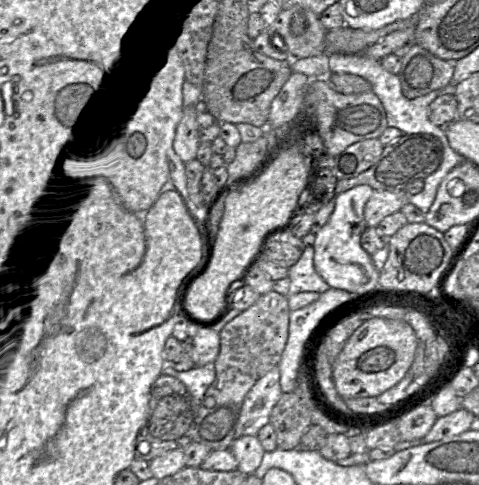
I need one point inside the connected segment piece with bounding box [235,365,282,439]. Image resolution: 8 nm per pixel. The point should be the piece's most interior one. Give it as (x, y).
(257, 405)

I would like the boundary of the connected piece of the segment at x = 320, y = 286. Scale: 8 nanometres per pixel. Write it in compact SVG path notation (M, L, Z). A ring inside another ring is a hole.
M305 246L298 261L288 269L287 277L290 279L288 296L300 292L323 293L330 288L316 272L313 258L313 246Z

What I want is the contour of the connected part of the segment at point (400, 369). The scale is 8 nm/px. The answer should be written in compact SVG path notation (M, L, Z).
M371 318L349 337L333 365L333 381L343 399L378 397L407 373L417 347L413 328L403 320Z

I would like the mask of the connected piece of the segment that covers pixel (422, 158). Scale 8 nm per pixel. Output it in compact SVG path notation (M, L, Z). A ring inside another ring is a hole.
M427 133L403 134L397 140L384 146L383 151L368 170L358 176L338 180L335 185L336 195L344 193L358 185L368 185L378 191L405 191L415 180L424 180L433 174L443 161L444 148L441 141Z

